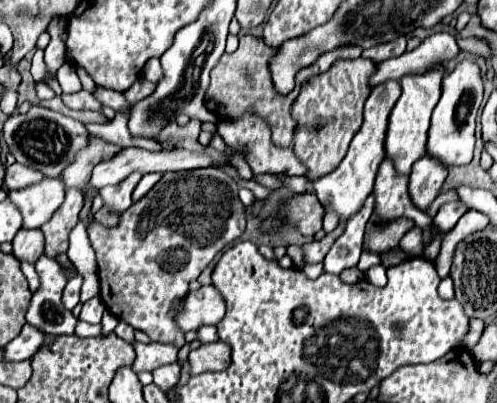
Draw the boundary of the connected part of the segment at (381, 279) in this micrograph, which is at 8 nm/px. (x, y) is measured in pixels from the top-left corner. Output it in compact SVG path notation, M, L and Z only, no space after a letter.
M379 264L379 266L375 266L375 268L371 268L369 272L367 272L367 280L371 282L371 284L375 284L375 286L385 286L387 284L387 274L385 274L385 268Z

